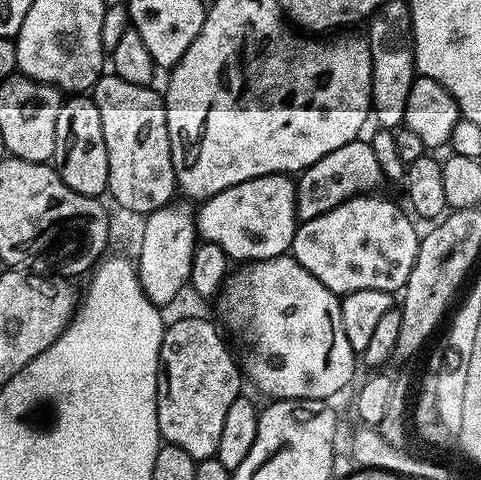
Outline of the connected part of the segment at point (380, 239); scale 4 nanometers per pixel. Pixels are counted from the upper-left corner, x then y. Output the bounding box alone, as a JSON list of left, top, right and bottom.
[290,194,420,296]

